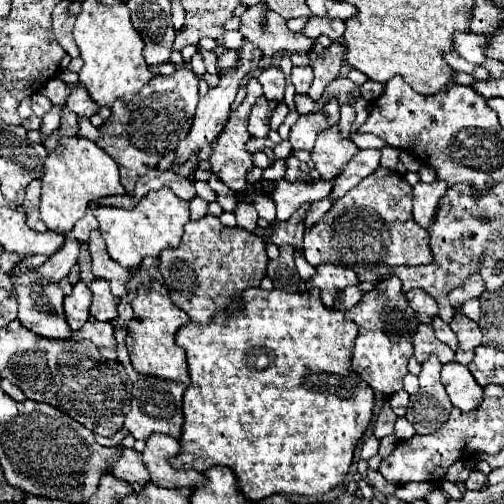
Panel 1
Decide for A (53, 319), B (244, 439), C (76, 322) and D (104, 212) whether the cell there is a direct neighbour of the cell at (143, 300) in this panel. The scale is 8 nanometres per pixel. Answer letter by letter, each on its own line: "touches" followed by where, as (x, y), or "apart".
A: apart
B: touches (185, 353)
C: apart
D: apart

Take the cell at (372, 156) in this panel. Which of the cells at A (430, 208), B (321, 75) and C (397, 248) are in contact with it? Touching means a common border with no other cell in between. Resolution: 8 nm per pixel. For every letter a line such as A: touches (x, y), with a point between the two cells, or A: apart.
A: apart
B: apart
C: touches (356, 184)

